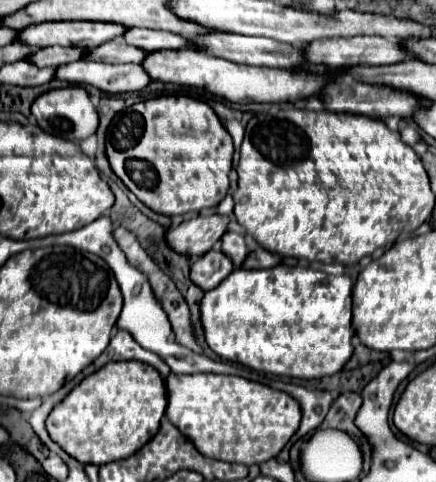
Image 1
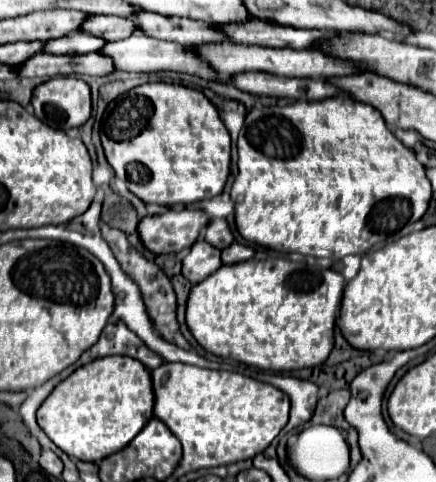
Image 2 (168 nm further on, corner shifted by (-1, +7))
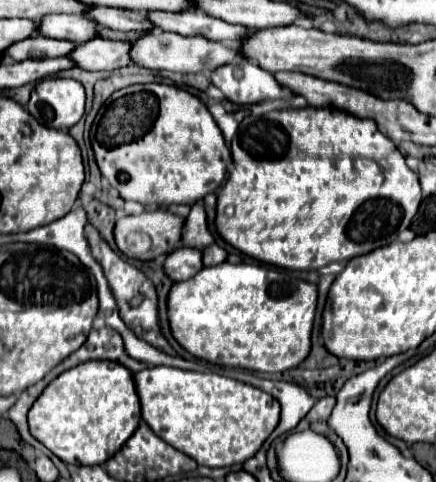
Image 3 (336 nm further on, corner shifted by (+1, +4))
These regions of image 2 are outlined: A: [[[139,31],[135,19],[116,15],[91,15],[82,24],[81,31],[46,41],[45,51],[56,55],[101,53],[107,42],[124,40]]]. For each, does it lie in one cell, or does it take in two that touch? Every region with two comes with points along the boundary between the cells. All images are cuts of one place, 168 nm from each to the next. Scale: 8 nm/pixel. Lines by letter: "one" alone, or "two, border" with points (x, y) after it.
A: two, border (81, 31), (93, 33), (107, 41)

